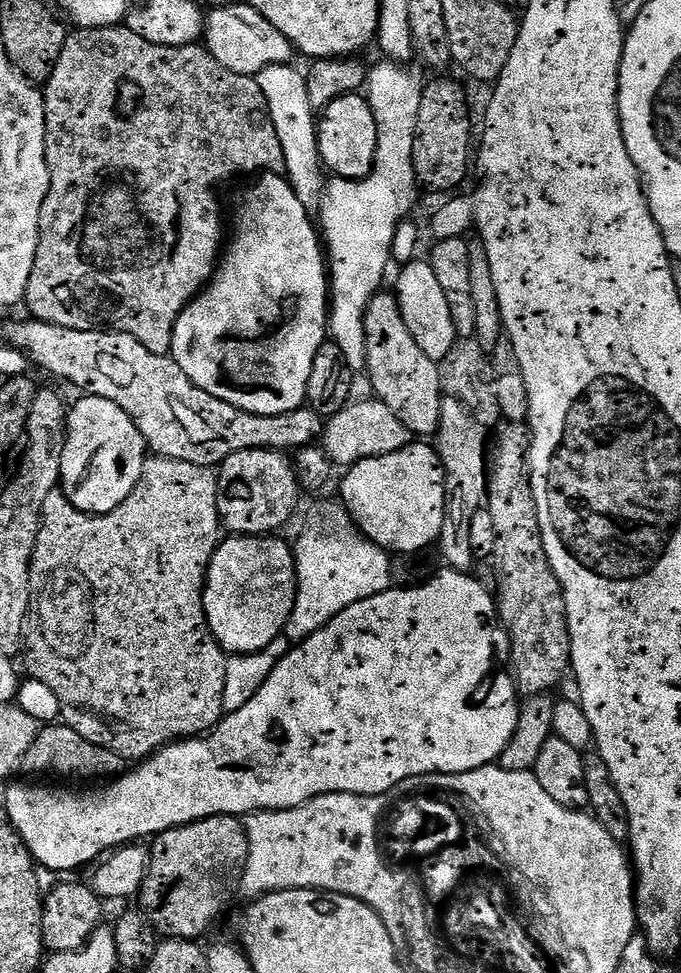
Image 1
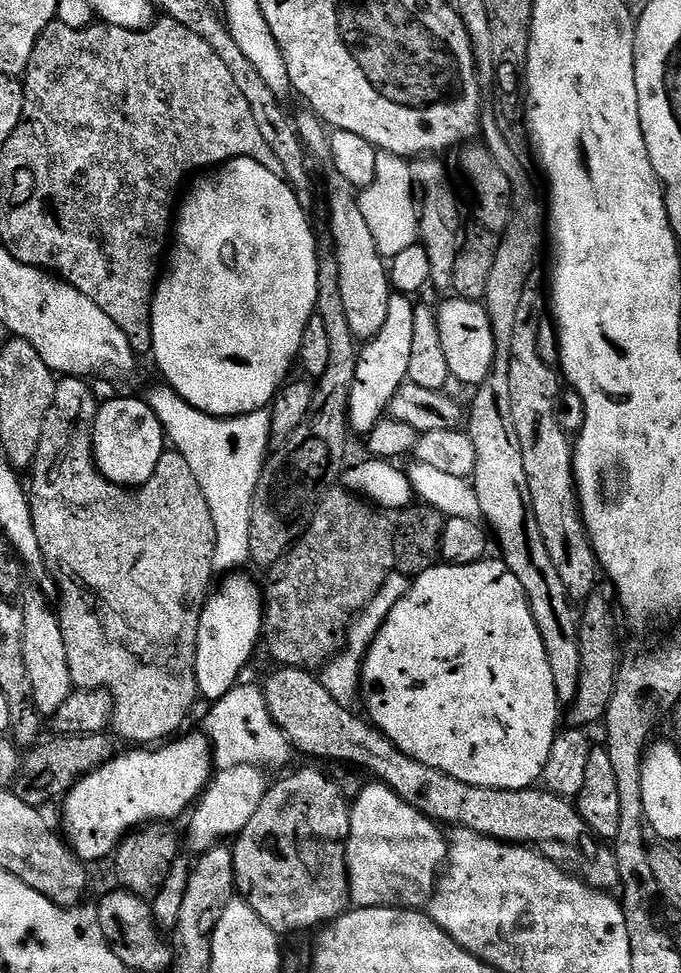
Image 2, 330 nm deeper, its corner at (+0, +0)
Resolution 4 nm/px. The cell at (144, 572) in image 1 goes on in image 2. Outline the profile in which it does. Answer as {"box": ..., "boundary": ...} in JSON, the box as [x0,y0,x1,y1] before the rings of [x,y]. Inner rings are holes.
{"box":[30,376,214,746],"boundary":[[[79,376],[63,377],[56,385],[54,402],[50,410],[44,416],[42,426],[42,438],[38,442],[38,454],[32,461],[30,475],[32,475],[32,488],[30,484],[30,503],[32,505],[32,521],[34,522],[34,534],[38,534],[40,543],[40,555],[52,556],[52,560],[60,560],[60,564],[68,564],[72,572],[80,572],[92,588],[80,588],[90,596],[90,610],[100,626],[98,628],[78,628],[76,624],[68,624],[66,636],[62,636],[62,642],[66,642],[66,658],[70,662],[70,678],[73,685],[80,690],[95,690],[104,688],[112,696],[115,715],[118,723],[115,725],[115,735],[129,740],[132,746],[152,746],[157,742],[167,741],[175,737],[181,731],[180,728],[188,720],[196,700],[200,696],[198,682],[196,681],[196,643],[198,642],[198,622],[202,618],[204,604],[213,587],[214,573],[214,518],[210,518],[210,506],[206,506],[206,494],[202,494],[202,486],[198,486],[198,478],[194,478],[194,470],[186,463],[186,458],[175,450],[165,451],[160,464],[154,470],[154,474],[139,488],[125,488],[123,484],[110,482],[99,470],[96,469],[96,459],[92,456],[92,424],[96,420],[98,399],[92,393],[92,388],[87,379]]]}

